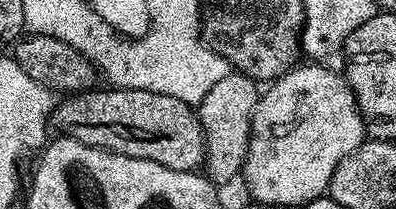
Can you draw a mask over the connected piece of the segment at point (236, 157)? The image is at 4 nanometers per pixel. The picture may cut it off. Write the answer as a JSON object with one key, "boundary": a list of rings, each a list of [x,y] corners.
{"boundary":[[[231,72],[223,76],[223,80],[214,82],[211,92],[207,92],[205,99],[196,107],[197,119],[205,133],[203,170],[210,182],[222,184],[242,173],[249,147],[253,109],[257,106],[258,97],[258,83],[246,74]]]}

